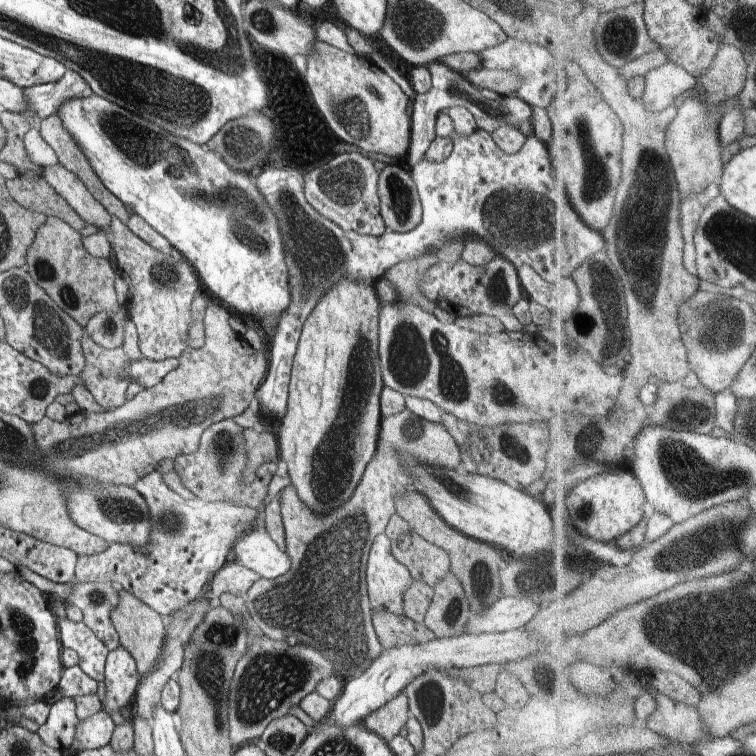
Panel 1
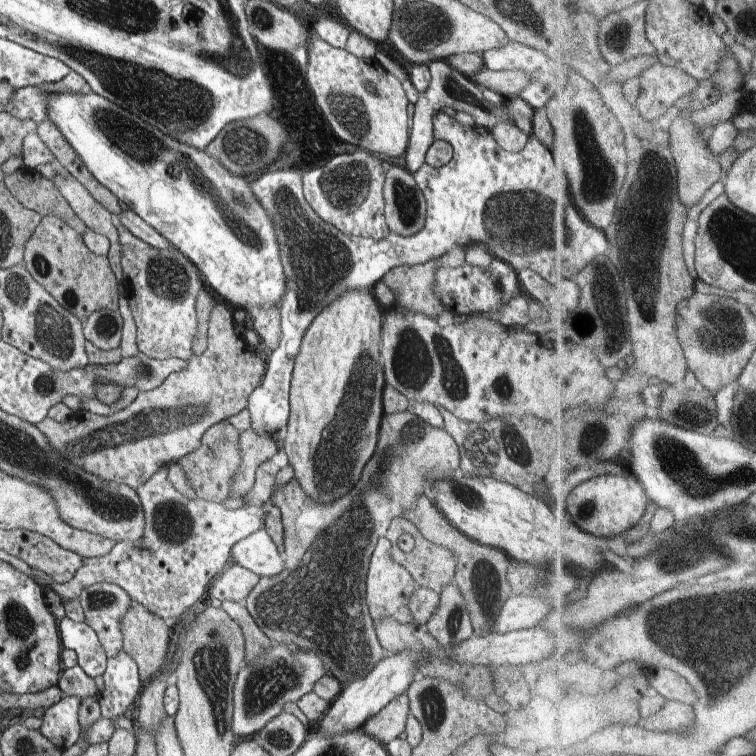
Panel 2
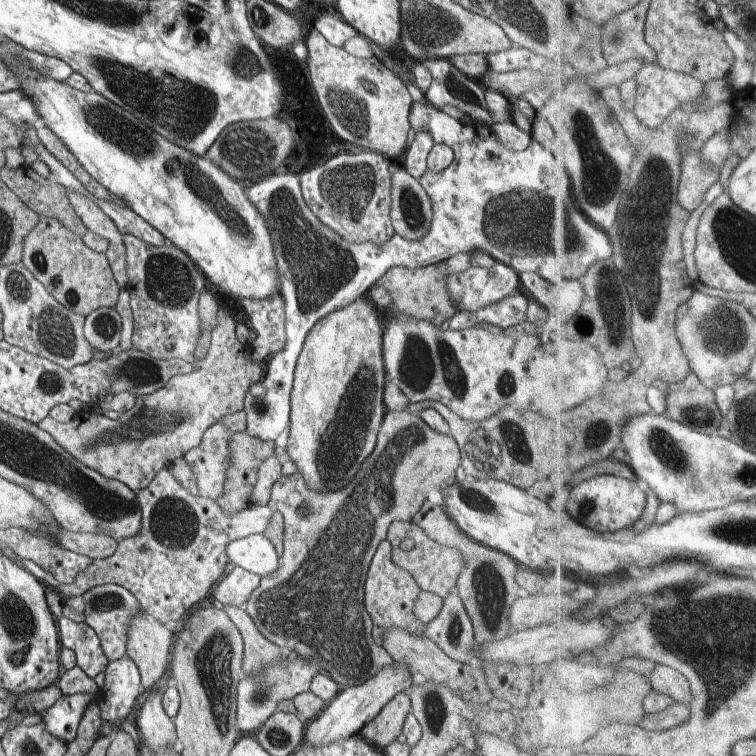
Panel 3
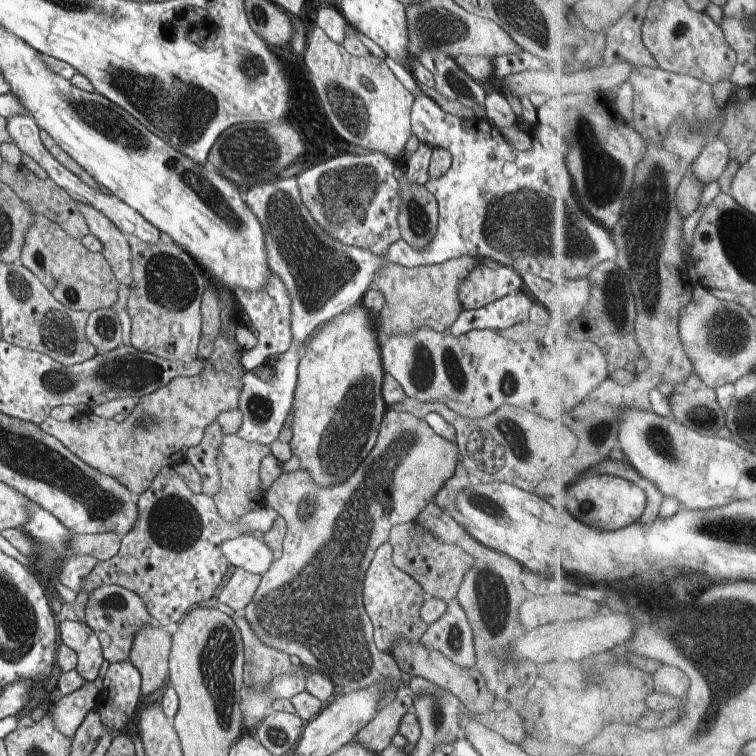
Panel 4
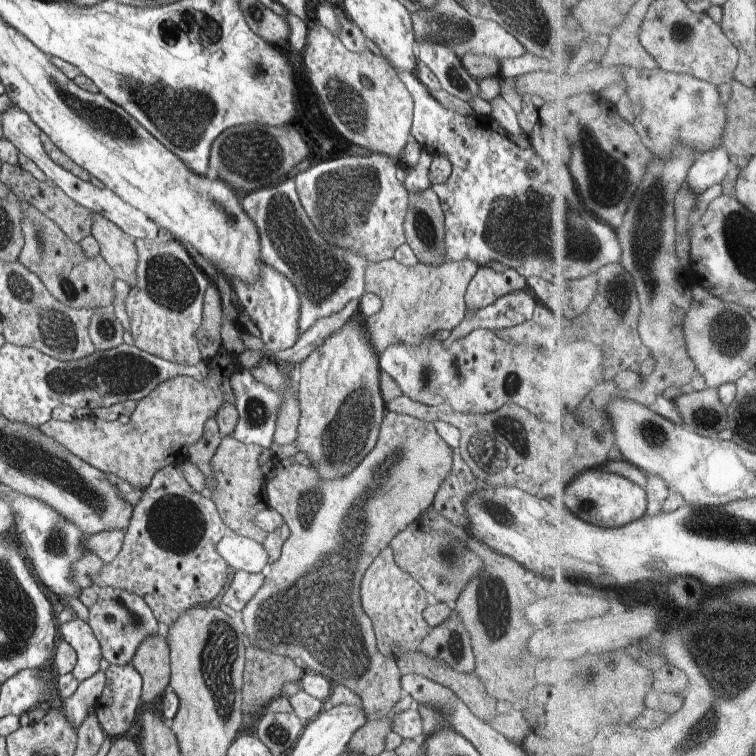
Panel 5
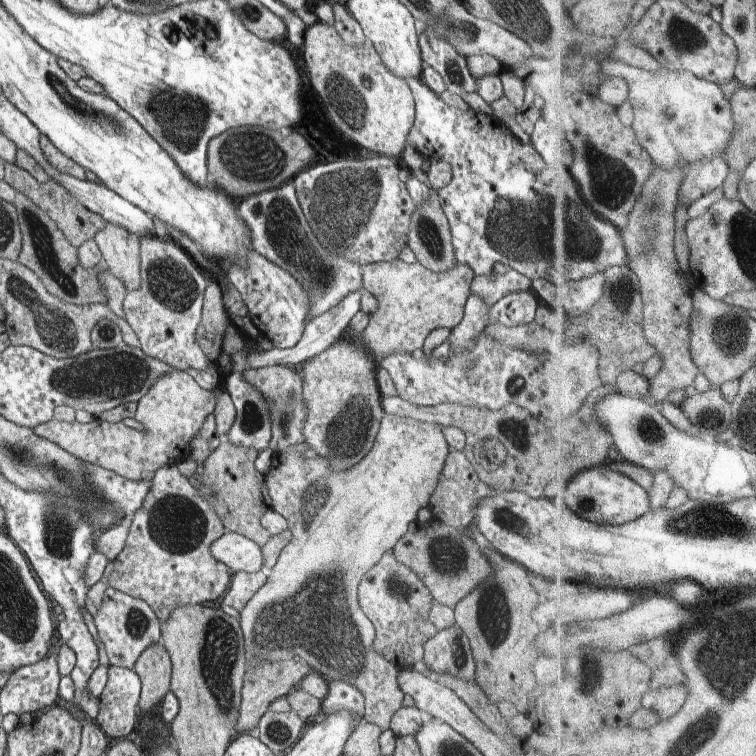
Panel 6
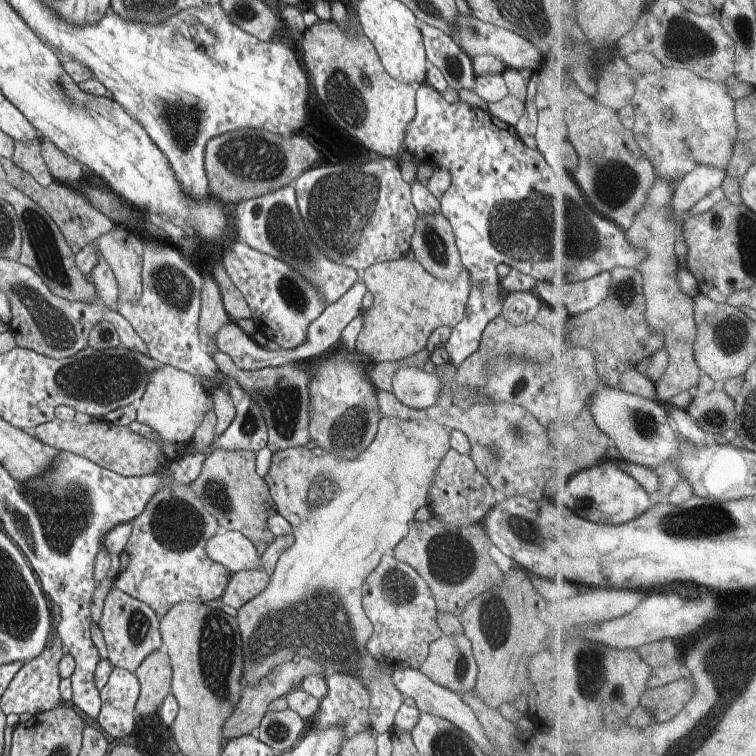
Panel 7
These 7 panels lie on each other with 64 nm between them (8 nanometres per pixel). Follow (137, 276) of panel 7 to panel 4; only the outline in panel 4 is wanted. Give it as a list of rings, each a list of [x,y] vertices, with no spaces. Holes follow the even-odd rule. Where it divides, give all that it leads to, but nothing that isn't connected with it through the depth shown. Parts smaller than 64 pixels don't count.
[[[78,203],[78,208],[88,224],[89,233],[102,242],[102,254],[110,264],[117,281],[130,286],[132,276],[132,252],[128,242],[128,236],[101,212],[88,206]]]

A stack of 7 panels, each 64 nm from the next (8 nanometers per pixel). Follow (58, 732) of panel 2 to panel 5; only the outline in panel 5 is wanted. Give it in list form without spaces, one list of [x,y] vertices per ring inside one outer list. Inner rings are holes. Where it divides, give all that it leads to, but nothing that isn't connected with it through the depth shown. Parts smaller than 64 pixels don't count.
[[[98,670],[96,674],[86,678],[84,682],[79,682],[76,692],[70,698],[64,699],[61,708],[68,724],[78,728],[87,717],[88,708],[94,707],[98,702],[104,687],[106,686],[106,674]]]

